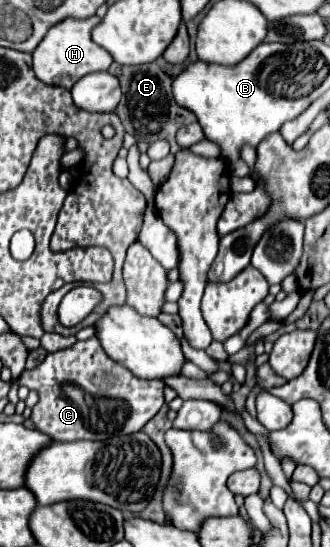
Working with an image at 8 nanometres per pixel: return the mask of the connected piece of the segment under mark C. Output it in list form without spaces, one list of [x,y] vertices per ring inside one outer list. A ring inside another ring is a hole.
[[[96,336],[86,342],[76,342],[72,348],[48,354],[38,368],[24,370],[18,382],[20,386],[28,386],[40,394],[38,404],[32,408],[30,420],[52,440],[104,440],[112,436],[128,436],[140,432],[142,426],[154,418],[164,404],[164,382],[136,378],[124,366],[112,362],[104,354]]]

